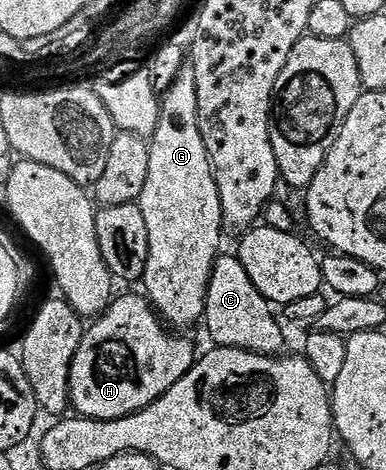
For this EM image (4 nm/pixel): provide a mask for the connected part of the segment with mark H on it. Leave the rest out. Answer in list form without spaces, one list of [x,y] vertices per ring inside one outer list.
[[[122,295],[113,300],[110,306],[85,328],[80,349],[72,357],[70,366],[70,407],[83,419],[119,419],[135,415],[152,405],[180,377],[184,377],[196,362],[194,347],[185,339],[185,334],[168,329],[149,298],[138,295]]]

